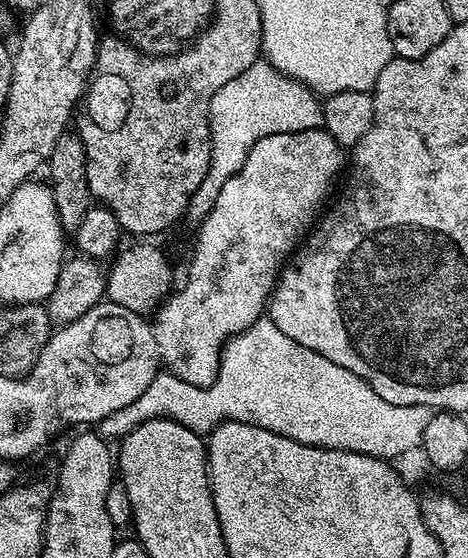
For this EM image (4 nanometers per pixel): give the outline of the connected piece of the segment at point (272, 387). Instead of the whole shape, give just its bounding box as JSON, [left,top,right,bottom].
[98,316,435,460]

